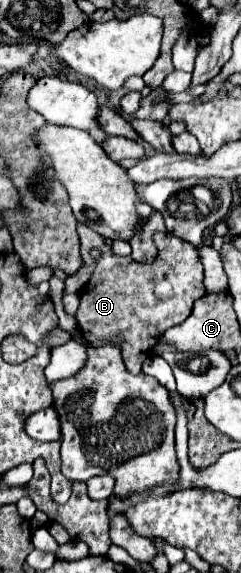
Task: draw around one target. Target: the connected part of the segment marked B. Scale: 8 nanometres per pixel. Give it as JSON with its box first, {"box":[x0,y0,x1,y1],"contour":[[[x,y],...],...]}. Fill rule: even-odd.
{"box":[76,225,206,373],"contour":[[[78,225],[78,235],[82,239],[82,259],[84,265],[90,263],[90,251],[92,249],[100,249],[102,251],[102,259],[96,263],[96,271],[92,275],[92,279],[84,285],[82,295],[80,295],[80,307],[76,311],[76,319],[80,323],[80,331],[82,337],[86,341],[90,341],[94,347],[102,345],[102,343],[118,343],[120,345],[120,353],[122,359],[126,363],[126,369],[130,373],[140,373],[140,367],[146,359],[150,358],[153,352],[153,346],[158,341],[158,337],[174,327],[180,325],[190,313],[192,313],[192,303],[196,299],[200,299],[202,295],[206,295],[206,287],[204,287],[204,269],[200,263],[200,255],[198,255],[198,247],[176,239],[172,233],[156,233],[156,245],[160,249],[158,257],[154,259],[154,263],[138,263],[130,257],[120,259],[112,253],[112,249],[104,243],[104,237],[96,235],[96,231],[92,231],[90,227]]]}

